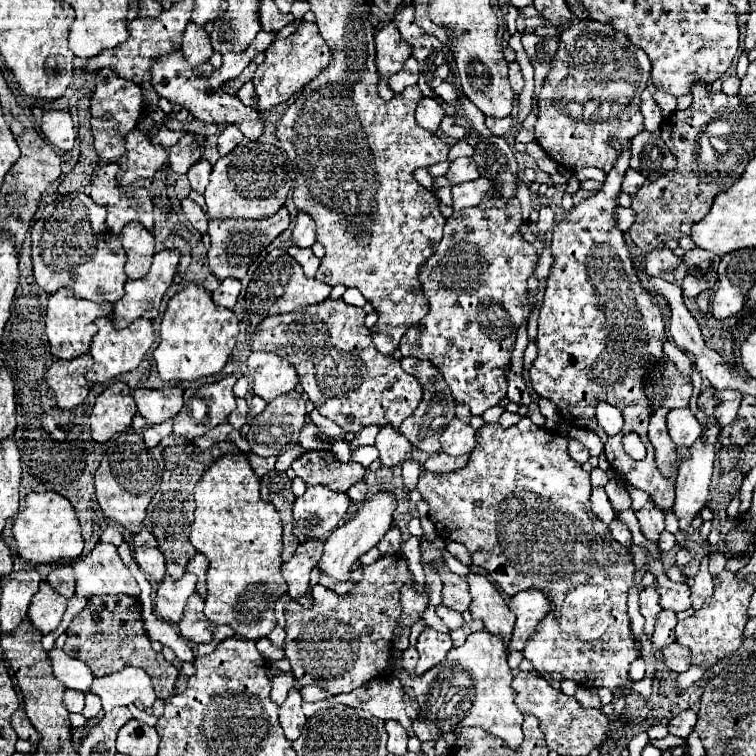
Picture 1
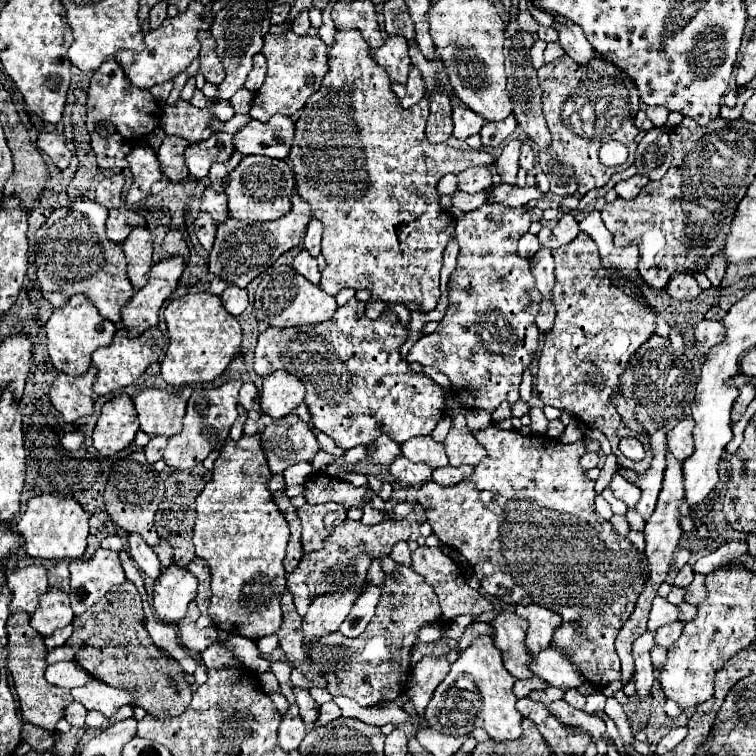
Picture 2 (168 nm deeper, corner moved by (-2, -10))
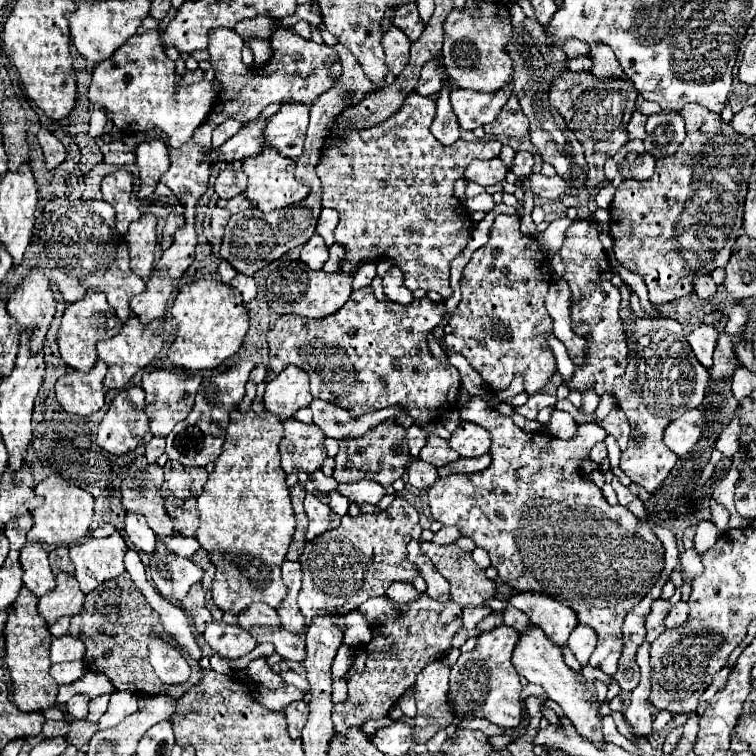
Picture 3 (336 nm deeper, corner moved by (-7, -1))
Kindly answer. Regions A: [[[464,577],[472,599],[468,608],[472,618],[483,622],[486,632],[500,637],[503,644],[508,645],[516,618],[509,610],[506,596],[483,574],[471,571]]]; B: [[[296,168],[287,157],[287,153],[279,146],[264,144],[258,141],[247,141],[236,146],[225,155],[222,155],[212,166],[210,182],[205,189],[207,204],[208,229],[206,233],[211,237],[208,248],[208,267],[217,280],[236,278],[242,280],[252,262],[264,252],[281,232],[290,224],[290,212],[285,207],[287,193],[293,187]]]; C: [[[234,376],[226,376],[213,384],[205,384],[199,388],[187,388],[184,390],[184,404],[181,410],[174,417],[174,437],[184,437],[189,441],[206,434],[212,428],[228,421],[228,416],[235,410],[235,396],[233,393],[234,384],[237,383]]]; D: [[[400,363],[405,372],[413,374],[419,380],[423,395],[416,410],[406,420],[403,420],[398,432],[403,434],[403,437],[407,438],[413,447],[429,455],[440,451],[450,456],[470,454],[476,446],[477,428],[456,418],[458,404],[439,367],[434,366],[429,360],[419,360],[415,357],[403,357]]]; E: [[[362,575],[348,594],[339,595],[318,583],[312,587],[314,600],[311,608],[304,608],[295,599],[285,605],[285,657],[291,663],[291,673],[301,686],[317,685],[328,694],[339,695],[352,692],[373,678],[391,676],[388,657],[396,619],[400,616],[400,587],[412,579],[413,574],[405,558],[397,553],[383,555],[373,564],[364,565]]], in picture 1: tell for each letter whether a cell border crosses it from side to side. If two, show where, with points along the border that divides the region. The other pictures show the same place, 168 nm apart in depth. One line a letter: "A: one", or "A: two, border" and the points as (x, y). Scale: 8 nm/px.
A: one
B: two, border (284, 205), (274, 213), (260, 219), (224, 218), (211, 219), (209, 221)
C: one
D: two, border (455, 416), (438, 437), (442, 450)
E: one

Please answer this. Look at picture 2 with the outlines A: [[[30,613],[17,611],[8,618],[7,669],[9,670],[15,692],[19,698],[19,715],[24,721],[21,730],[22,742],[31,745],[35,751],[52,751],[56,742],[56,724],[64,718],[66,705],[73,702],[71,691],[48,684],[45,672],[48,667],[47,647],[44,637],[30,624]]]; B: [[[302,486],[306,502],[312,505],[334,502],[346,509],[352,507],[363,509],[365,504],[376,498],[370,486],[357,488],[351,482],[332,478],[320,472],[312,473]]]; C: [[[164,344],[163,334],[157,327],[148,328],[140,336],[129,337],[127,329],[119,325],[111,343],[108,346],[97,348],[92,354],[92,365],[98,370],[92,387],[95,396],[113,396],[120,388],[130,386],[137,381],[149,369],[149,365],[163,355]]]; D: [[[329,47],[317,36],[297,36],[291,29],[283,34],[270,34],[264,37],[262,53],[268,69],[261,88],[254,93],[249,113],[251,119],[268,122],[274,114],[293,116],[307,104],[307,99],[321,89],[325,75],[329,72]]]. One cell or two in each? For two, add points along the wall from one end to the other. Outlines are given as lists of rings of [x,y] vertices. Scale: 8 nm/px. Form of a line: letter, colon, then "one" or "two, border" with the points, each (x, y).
A: two, border (24, 723), (32, 723), (54, 732)
B: one
C: one
D: one

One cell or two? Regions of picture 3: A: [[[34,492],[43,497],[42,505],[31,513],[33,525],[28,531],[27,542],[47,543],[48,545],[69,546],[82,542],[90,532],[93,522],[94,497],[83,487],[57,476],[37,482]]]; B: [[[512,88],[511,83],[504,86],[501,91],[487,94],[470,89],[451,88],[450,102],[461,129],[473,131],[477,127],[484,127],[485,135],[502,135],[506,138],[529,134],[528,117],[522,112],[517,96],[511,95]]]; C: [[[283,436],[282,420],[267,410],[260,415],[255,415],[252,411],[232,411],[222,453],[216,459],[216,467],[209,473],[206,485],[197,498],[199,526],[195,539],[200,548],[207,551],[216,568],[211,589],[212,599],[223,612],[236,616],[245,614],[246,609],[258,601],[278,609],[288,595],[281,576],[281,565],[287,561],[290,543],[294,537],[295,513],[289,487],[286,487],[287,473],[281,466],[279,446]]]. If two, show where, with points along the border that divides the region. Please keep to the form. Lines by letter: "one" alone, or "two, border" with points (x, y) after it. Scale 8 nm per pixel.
A: one
B: two, border (511, 95), (493, 121), (487, 122), (482, 126)
C: one

